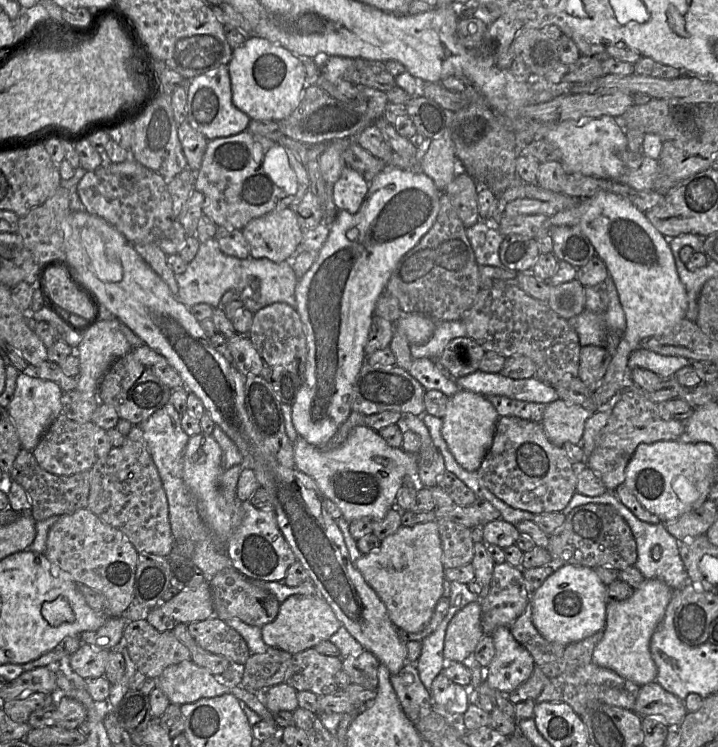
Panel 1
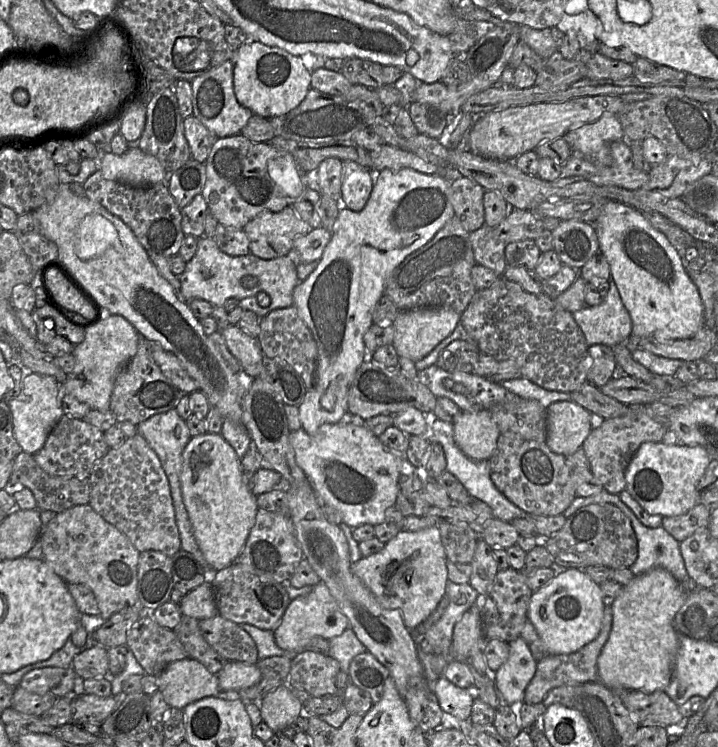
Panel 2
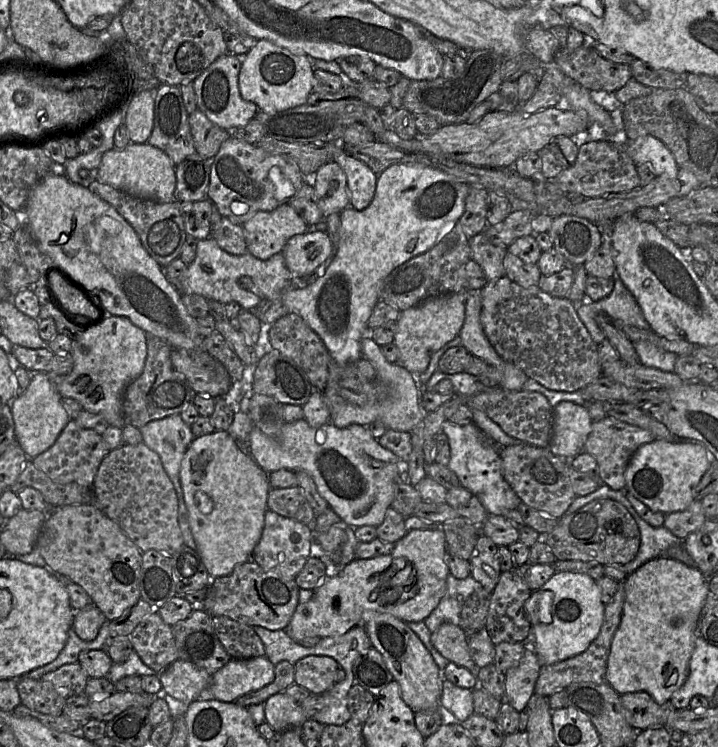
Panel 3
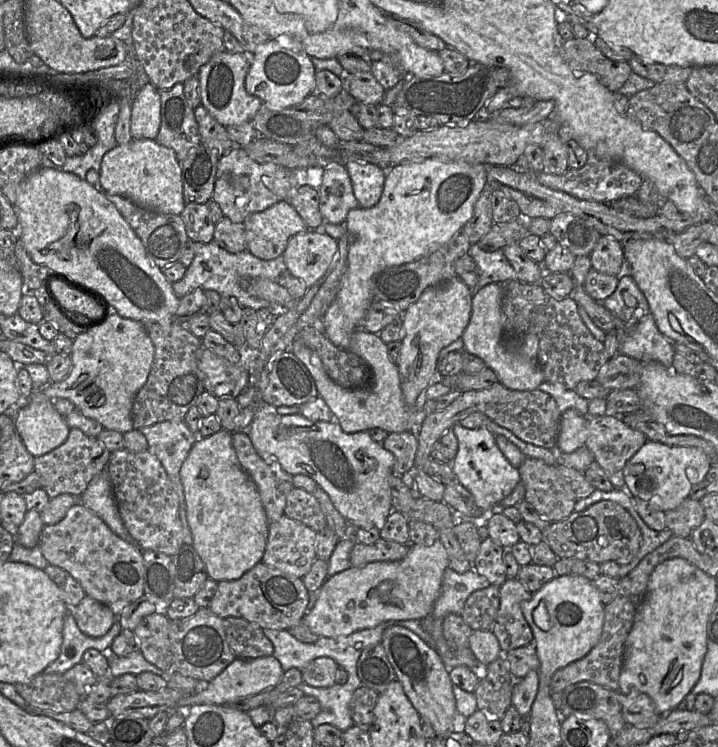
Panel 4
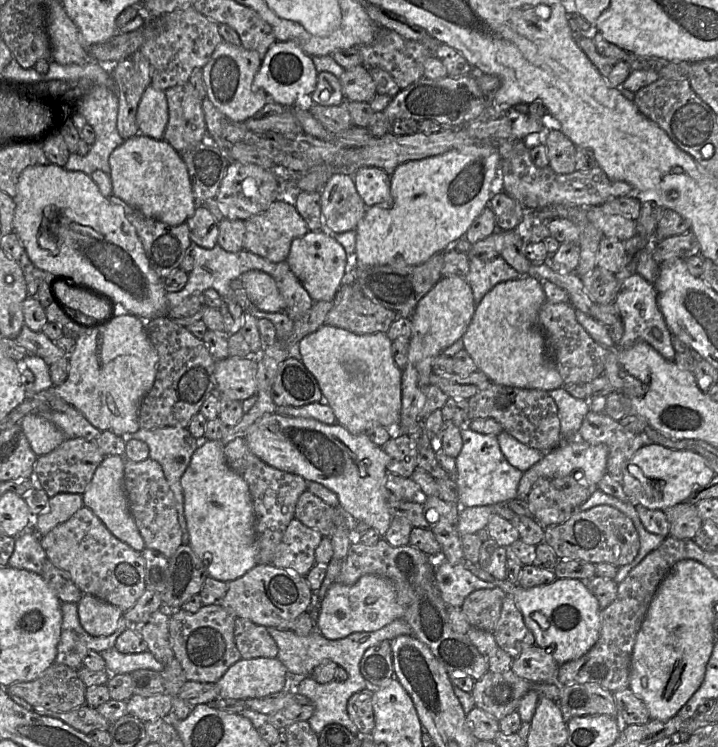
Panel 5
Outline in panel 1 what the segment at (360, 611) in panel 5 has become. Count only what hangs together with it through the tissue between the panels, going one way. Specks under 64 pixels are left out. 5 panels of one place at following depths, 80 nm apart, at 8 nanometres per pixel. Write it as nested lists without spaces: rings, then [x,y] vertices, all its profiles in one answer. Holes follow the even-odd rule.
[[[432,521],[411,527],[401,525],[396,533],[383,539],[379,547],[362,555],[354,565],[386,606],[393,624],[404,632],[418,633],[430,621],[443,594],[445,568],[442,556],[442,543],[438,526],[436,522]],[[319,594],[291,595],[279,608],[277,617],[261,627],[262,639],[269,647],[275,647],[291,654],[312,648],[329,640],[342,623],[337,619],[326,600]]]

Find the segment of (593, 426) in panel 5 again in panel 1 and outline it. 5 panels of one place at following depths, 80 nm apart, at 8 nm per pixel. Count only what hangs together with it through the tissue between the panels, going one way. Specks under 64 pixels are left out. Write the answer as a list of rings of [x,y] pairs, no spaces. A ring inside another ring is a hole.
[[[620,392],[607,424],[597,437],[595,448],[586,458],[586,466],[599,476],[608,491],[614,491],[625,481],[626,466],[640,443],[677,439],[684,431],[681,421],[663,420],[656,403],[632,392]]]

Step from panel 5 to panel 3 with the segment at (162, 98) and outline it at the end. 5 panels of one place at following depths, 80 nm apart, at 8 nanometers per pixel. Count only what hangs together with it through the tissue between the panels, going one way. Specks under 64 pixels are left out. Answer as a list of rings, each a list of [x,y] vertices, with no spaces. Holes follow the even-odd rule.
[[[143,90],[129,100],[124,123],[131,143],[146,143],[154,124],[155,91]]]

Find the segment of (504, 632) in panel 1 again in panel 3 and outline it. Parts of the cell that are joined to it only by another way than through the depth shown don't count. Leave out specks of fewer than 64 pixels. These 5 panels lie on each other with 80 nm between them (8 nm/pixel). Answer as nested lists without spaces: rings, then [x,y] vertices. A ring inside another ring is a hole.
[[[531,624],[525,651],[519,664],[505,672],[505,699],[515,710],[524,709],[534,694],[535,683],[539,676],[540,662],[534,652]]]

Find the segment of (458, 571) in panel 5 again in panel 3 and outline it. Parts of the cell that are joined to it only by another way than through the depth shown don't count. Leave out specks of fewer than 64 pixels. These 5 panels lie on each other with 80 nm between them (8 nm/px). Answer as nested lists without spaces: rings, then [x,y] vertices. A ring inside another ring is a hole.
[[[449,574],[446,580],[444,597],[433,612],[424,620],[431,634],[445,622],[460,626],[461,612],[465,601],[479,589],[483,589],[483,587],[473,576],[470,575],[465,579],[457,579]]]

